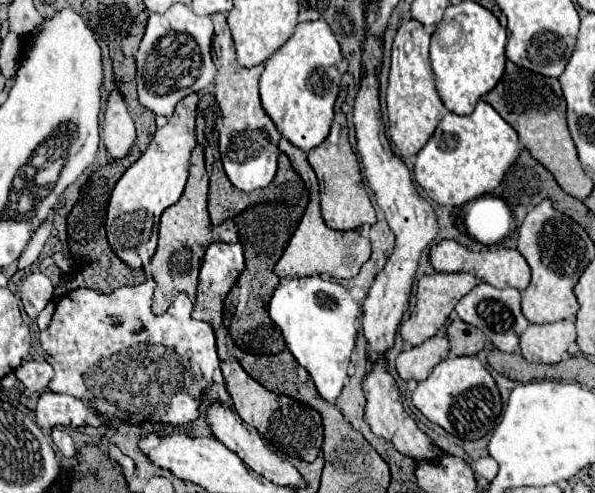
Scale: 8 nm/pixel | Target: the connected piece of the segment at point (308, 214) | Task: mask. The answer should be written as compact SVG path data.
M281 138L279 150L285 152L295 168L295 172L303 178L307 190L309 190L309 206L305 208L303 220L299 228L295 230L289 246L285 248L281 260L275 266L277 276L319 276L319 274L329 274L331 278L353 278L359 274L361 266L369 260L371 256L371 242L363 238L359 232L349 230L349 232L337 232L325 226L321 218L321 208L319 208L319 186L313 168L307 162L307 156L301 148L293 146L287 138Z

